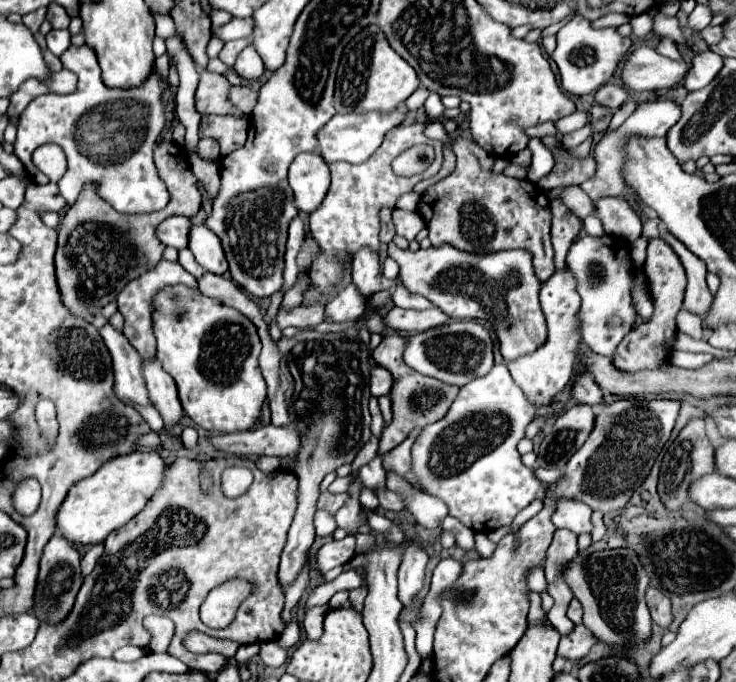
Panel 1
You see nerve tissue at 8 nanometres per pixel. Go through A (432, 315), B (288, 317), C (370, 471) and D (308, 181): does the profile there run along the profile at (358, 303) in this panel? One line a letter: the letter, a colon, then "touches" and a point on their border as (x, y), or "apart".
A: apart
B: touches (324, 313)
C: apart
D: apart

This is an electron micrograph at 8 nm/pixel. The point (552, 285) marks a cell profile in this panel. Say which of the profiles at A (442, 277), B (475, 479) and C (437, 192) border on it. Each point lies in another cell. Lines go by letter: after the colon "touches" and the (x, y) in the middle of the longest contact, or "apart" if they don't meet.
A: touches (546, 328)
B: touches (519, 386)
C: touches (549, 276)

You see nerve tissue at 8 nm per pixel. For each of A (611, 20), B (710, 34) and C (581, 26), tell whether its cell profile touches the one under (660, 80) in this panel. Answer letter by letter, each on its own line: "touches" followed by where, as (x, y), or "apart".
A: apart
B: apart
C: touches (629, 52)

